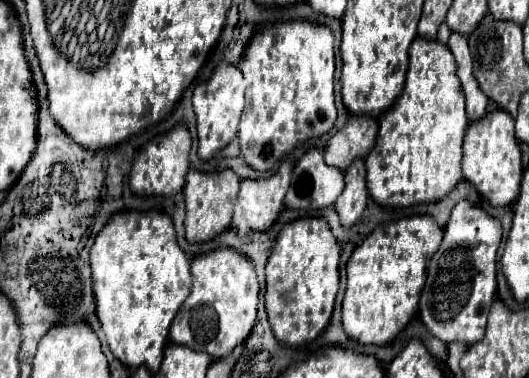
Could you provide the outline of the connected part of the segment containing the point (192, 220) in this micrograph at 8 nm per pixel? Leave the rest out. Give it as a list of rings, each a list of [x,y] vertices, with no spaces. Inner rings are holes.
[[[230,168],[212,172],[212,174],[198,172],[198,170],[188,172],[186,186],[182,192],[184,192],[184,202],[186,202],[186,238],[190,242],[210,240],[230,226],[238,188],[240,188],[240,178]]]

